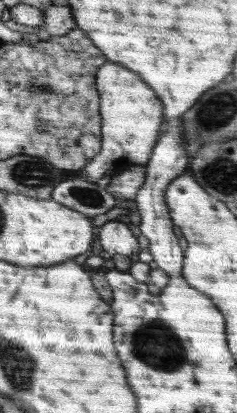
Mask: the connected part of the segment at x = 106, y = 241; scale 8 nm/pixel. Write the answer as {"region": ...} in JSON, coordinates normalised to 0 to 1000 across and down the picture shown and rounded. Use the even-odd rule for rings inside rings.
{"region":[[[477,530],[422,550],[414,581],[447,617],[586,615],[582,586],[565,567],[540,557],[540,542],[515,542],[515,530]]]}

